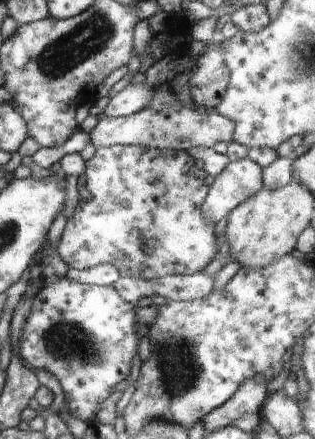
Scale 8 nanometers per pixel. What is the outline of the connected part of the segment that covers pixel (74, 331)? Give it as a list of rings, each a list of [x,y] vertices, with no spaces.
[[[67,277],[45,285],[34,298],[20,340],[20,356],[31,368],[43,368],[59,380],[69,410],[67,417],[73,415],[86,423],[91,422],[96,418],[99,404],[113,393],[113,387],[129,378],[142,337],[137,332],[137,323],[141,322],[135,309],[119,296],[114,285],[84,285],[69,281]]]

